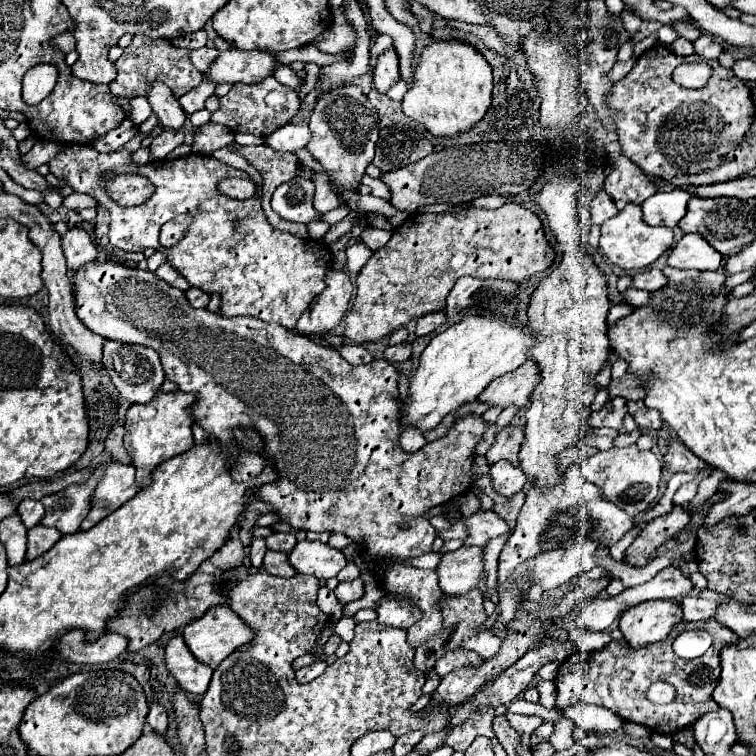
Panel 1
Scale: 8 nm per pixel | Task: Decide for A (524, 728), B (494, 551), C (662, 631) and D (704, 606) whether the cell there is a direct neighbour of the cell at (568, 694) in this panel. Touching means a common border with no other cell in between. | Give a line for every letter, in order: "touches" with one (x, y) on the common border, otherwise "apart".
A: apart
B: apart
C: touches (650, 642)
D: touches (705, 620)

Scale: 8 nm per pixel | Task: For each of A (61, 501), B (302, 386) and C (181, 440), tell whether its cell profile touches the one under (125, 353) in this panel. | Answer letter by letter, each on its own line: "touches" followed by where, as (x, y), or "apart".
A: apart
B: touches (144, 346)
C: touches (148, 401)

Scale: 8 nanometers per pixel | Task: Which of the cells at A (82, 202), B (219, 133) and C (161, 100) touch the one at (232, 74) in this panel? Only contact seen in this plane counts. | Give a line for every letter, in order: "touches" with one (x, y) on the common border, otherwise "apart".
A: apart
B: apart
C: apart

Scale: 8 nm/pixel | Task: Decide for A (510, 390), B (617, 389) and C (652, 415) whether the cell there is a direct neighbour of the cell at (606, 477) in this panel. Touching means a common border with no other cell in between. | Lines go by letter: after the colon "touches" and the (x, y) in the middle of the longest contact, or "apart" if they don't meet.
A: apart
B: apart
C: apart

